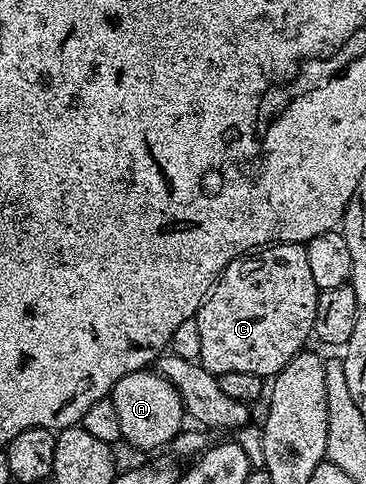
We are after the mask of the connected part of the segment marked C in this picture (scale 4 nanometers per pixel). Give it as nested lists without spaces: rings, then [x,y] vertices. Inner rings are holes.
[[[276,243],[242,253],[223,268],[219,280],[203,300],[193,326],[199,332],[198,360],[216,375],[225,371],[249,371],[264,379],[274,378],[304,348],[312,336],[320,289],[313,283],[307,247],[303,243]]]

